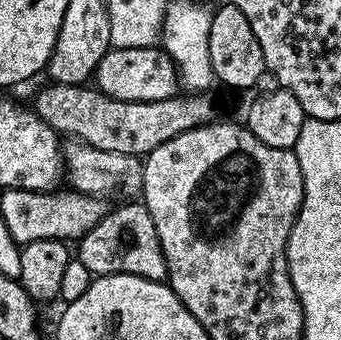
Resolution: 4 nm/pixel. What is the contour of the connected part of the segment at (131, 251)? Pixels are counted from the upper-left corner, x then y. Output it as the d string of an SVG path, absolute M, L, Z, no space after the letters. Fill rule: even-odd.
M127 200L124 206L108 209L107 214L89 232L78 239L77 258L92 276L104 278L110 274L141 276L145 280L162 282L167 276L167 261L157 236L153 216L139 200Z

